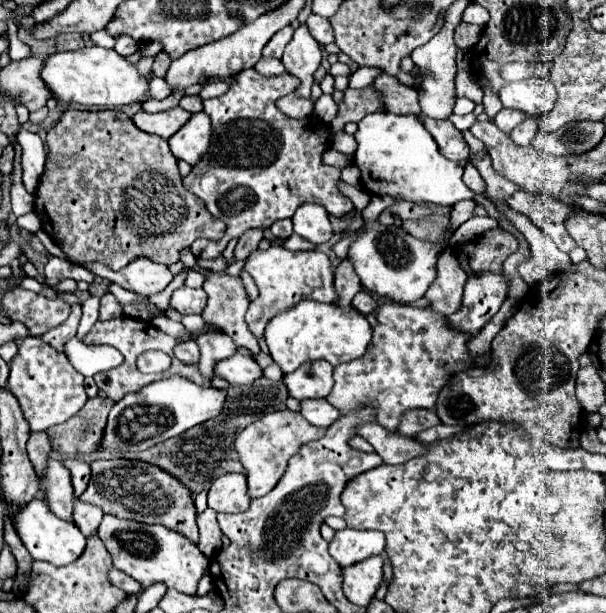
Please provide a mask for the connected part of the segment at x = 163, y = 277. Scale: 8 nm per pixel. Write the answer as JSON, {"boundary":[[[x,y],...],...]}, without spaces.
{"boundary":[[[145,256],[131,260],[125,268],[121,268],[119,271],[113,271],[99,262],[83,264],[82,266],[93,270],[101,278],[107,278],[107,280],[111,280],[127,290],[139,292],[143,296],[153,296],[153,294],[161,292],[173,278],[173,274],[169,272],[167,266],[157,264]]]}

